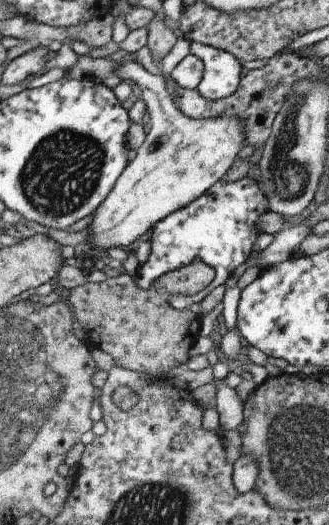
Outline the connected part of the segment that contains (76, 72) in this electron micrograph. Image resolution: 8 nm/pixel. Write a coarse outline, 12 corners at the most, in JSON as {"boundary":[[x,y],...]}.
{"boundary":[[79,55],[67,79],[93,78],[113,89],[116,61]]}

